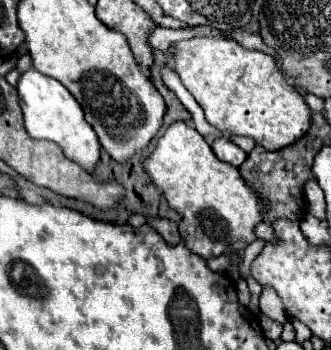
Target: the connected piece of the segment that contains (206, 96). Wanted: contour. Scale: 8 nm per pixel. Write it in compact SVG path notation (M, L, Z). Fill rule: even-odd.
M213 36L183 40L173 48L175 72L203 108L207 122L223 134L251 136L265 150L285 148L307 134L311 110L297 88L285 80L273 56Z

